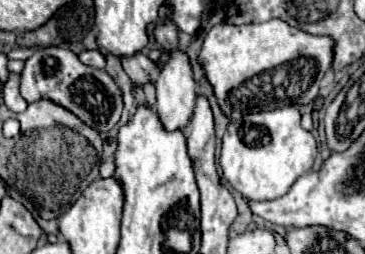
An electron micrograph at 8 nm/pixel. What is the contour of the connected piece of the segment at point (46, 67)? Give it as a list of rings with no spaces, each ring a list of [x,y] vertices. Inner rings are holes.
[[[55,46],[39,48],[31,58],[25,60],[25,68],[19,76],[19,90],[27,102],[37,102],[41,98],[57,102],[101,134],[109,132],[119,122],[123,110],[121,90],[107,72],[85,66],[71,50]]]

